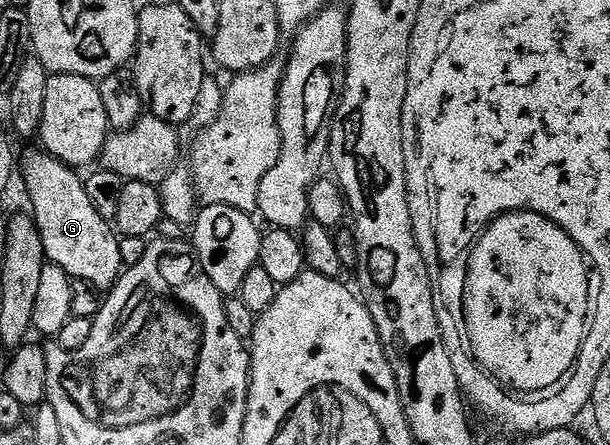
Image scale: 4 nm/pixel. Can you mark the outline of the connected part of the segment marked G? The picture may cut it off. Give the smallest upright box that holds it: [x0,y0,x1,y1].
[19,148,123,291]

